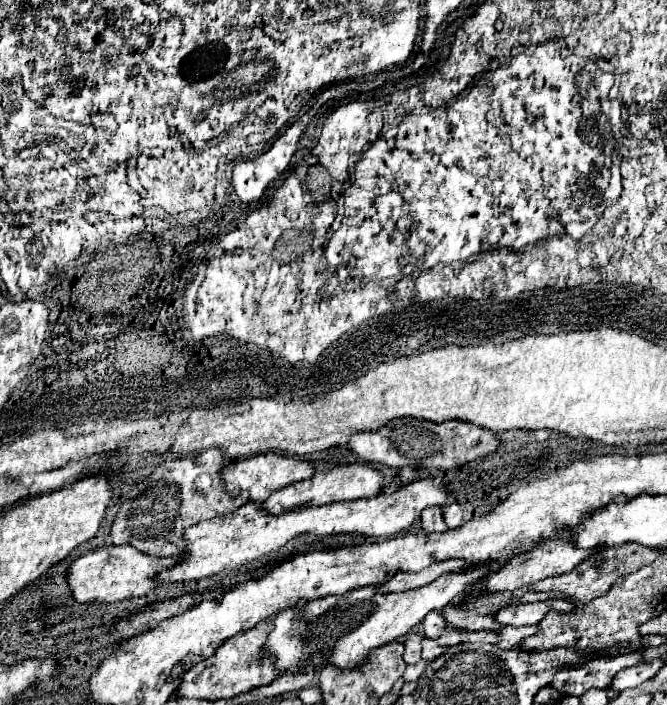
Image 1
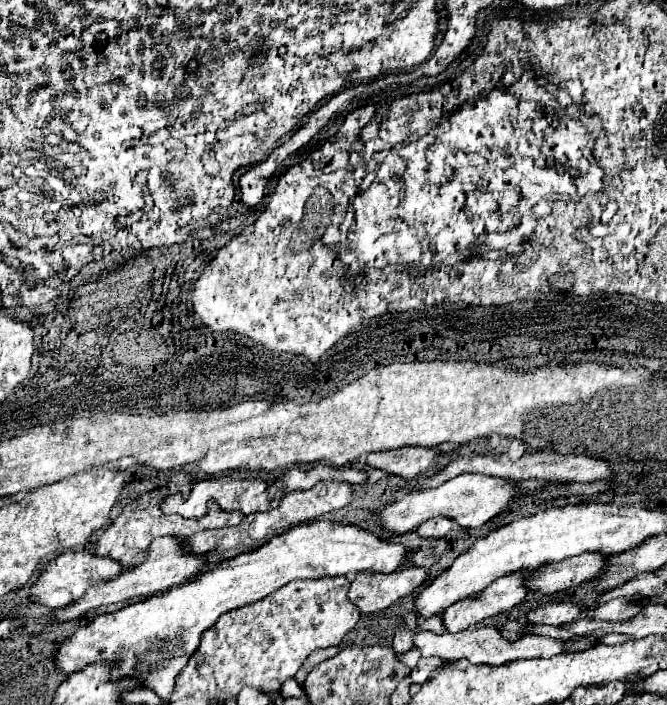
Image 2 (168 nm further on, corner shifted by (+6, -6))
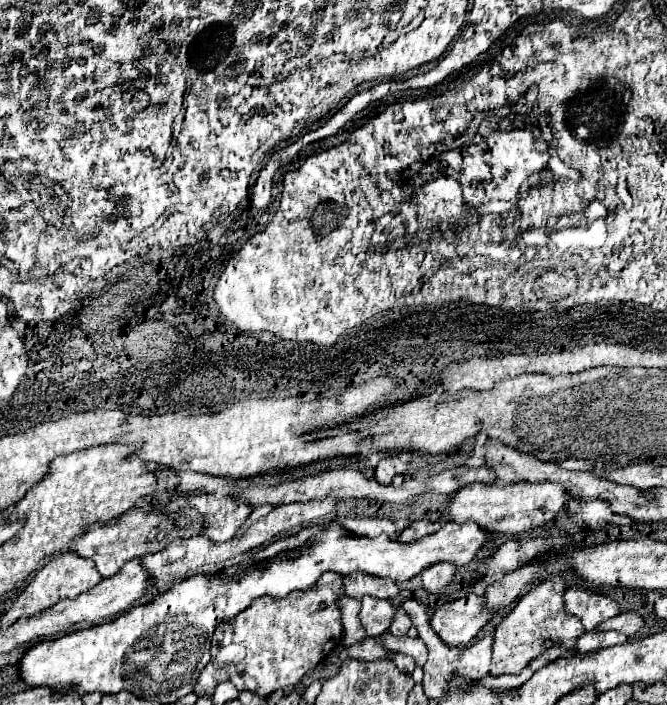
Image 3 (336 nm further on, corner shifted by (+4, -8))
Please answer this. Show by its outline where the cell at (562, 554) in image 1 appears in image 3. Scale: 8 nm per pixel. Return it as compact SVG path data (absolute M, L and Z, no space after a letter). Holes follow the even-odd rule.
M467 594L437 608L431 616L431 628L437 630L439 638L449 646L465 646L491 620L491 616L483 596Z

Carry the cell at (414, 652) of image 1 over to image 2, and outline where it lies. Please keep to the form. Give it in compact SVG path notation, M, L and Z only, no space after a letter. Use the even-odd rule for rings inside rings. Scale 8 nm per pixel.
M405 624L399 626L397 632L395 632L395 636L393 636L393 650L397 654L403 654L403 652L411 650L413 648L413 634L415 632L411 628L407 628Z

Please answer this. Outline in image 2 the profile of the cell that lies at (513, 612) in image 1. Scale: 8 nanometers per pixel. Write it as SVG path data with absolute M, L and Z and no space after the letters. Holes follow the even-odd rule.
M565 600L565 602L553 602L543 604L527 614L527 620L531 624L549 624L549 626L561 626L565 622L573 622L581 618L583 608L577 602Z

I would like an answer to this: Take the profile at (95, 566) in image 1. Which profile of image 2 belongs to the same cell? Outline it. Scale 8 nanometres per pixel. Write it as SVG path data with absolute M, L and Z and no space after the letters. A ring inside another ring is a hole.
M67 550L59 556L55 556L55 560L49 560L37 582L33 584L33 588L29 590L29 602L33 604L43 604L47 608L61 608L73 600L77 600L79 596L85 594L87 588L99 584L99 582L107 582L113 580L119 572L123 570L121 564L117 564L115 560L109 560L107 556L95 556L91 552L77 552L77 550Z

